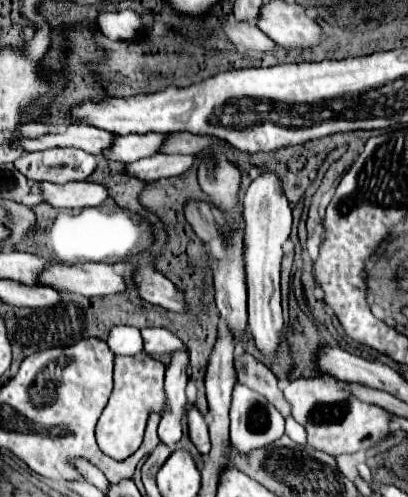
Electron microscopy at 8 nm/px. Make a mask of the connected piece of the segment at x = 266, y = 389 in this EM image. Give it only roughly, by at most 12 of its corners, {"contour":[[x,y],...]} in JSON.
{"contour":[[249,353],[235,365],[239,383],[261,393],[283,417],[291,405],[279,379]]}

